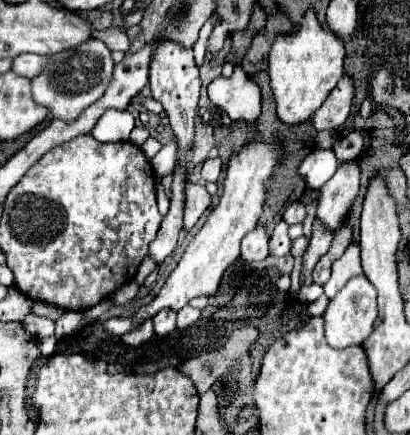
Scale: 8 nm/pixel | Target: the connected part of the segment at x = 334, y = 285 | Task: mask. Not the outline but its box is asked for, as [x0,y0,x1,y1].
[323,245,362,299]

